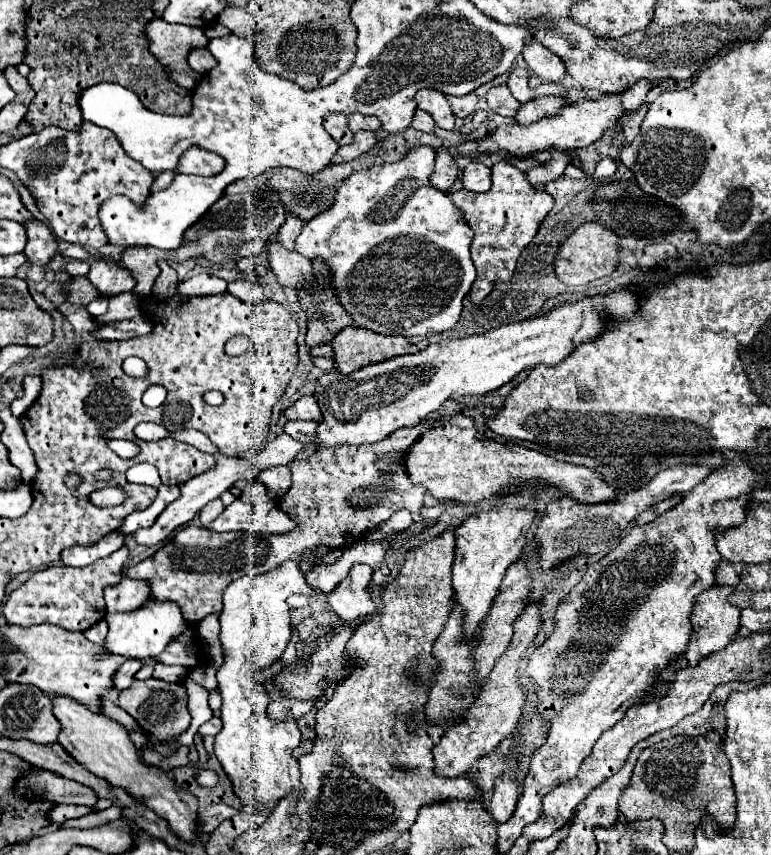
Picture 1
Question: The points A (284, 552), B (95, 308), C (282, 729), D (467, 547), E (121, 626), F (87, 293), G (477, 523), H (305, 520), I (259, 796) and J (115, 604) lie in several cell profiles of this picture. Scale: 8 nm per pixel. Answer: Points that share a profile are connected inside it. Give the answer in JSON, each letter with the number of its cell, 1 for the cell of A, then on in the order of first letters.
{"A":1,"B":2,"C":3,"D":4,"E":5,"F":6,"G":4,"H":1,"I":3,"J":7}

